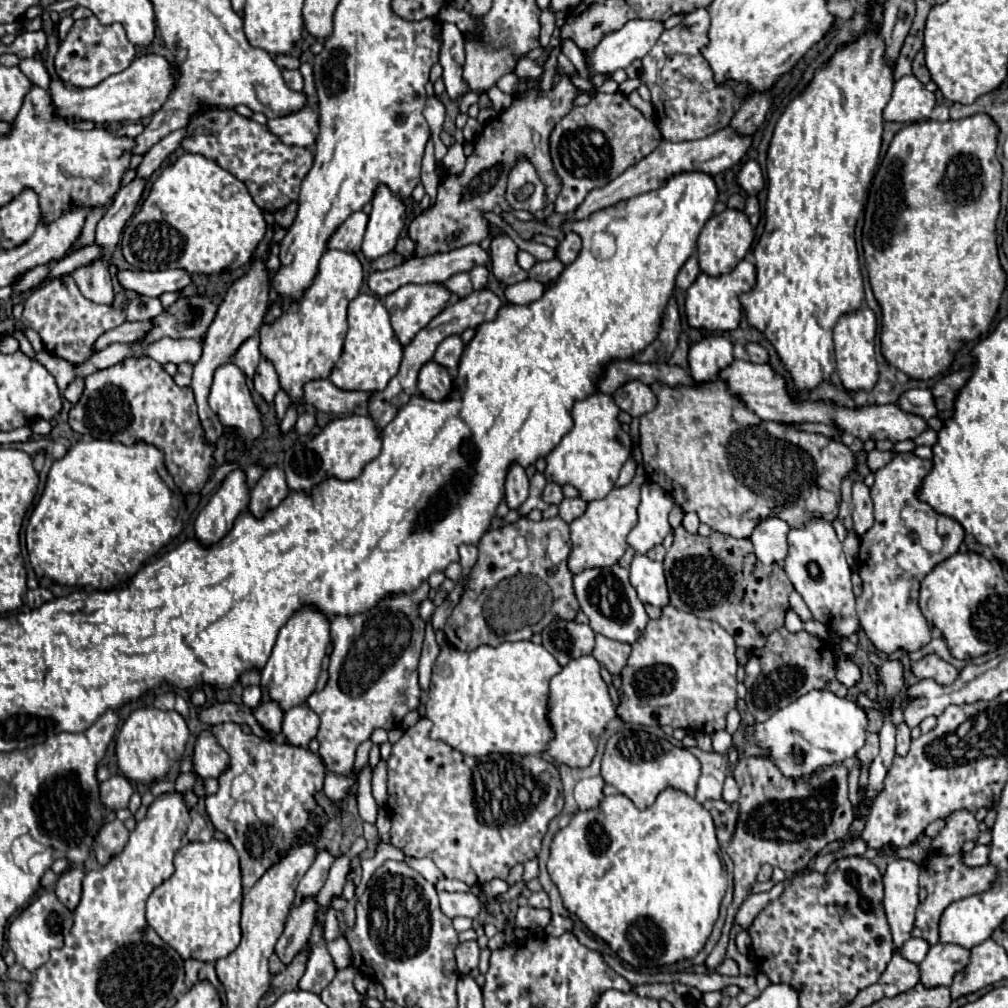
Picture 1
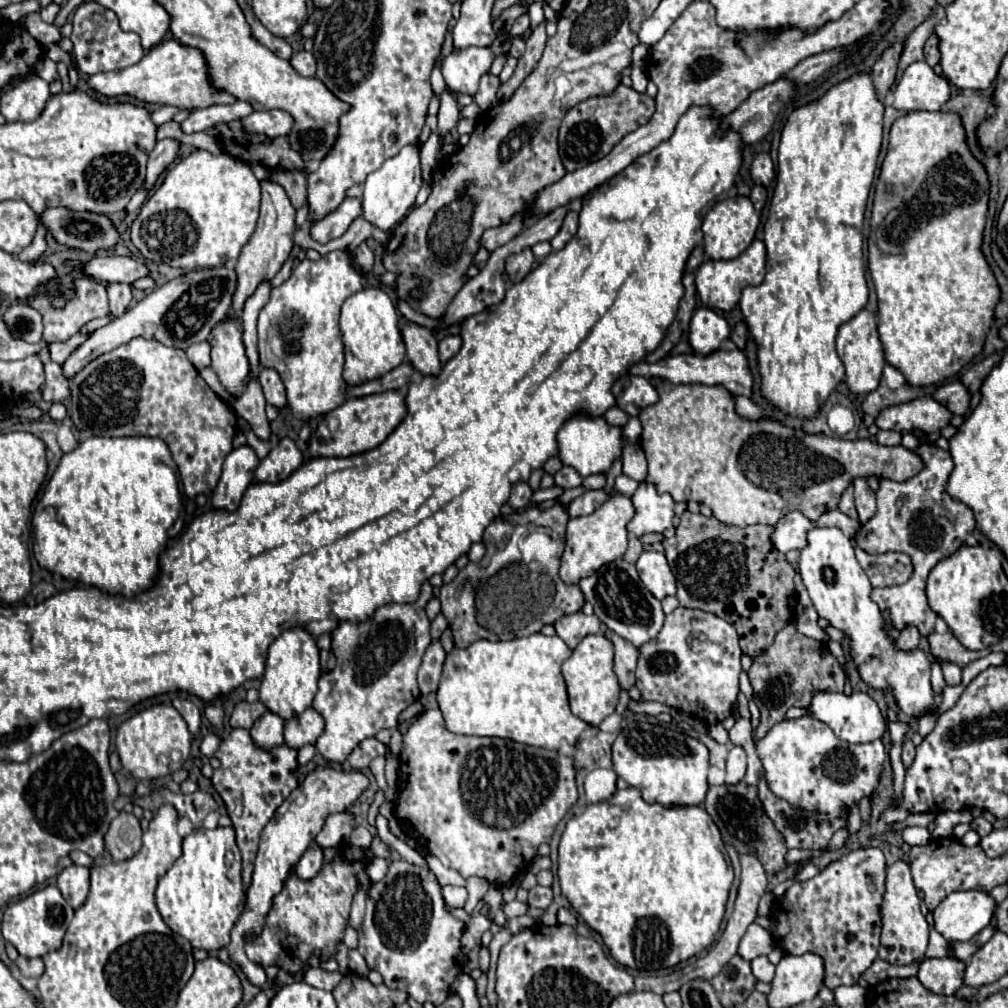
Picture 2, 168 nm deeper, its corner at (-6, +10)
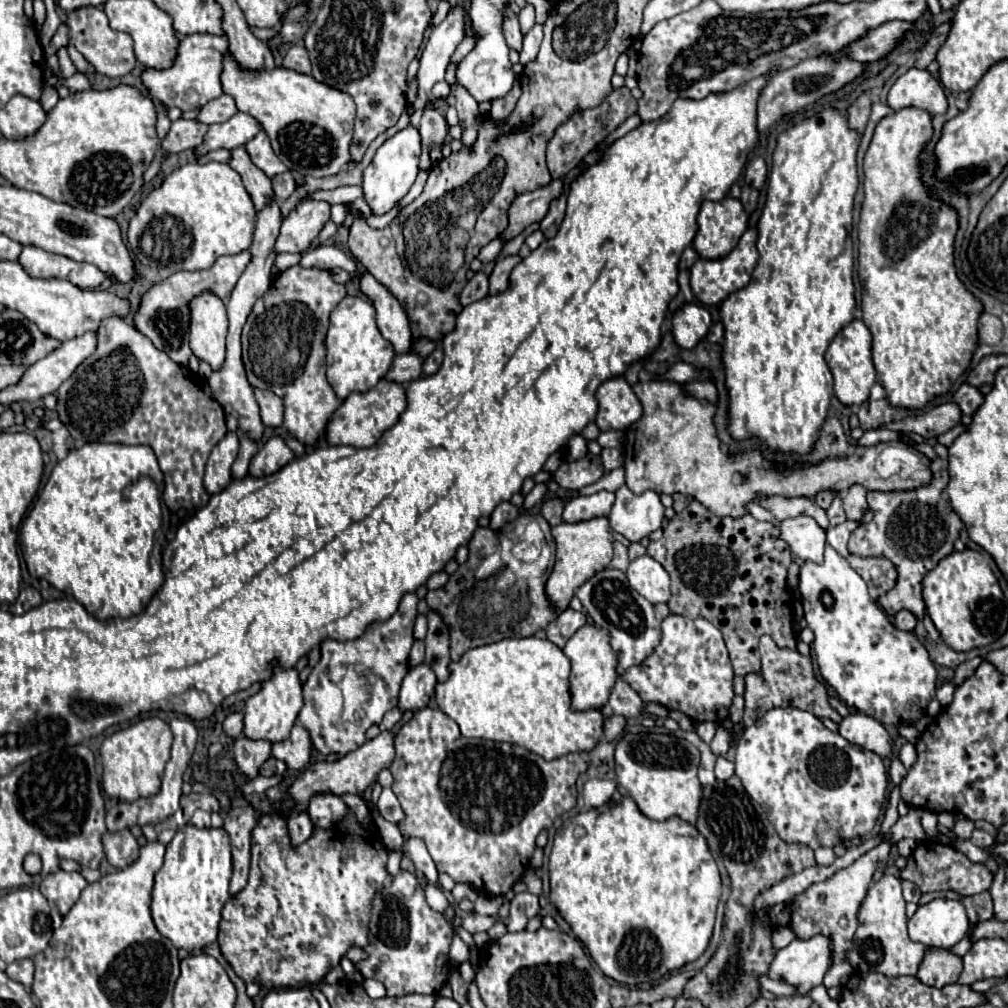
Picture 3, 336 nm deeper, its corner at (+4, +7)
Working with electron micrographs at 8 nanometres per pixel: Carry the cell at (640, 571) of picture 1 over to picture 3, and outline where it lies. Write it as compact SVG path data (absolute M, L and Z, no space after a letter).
M650 555L630 561L628 567L630 587L646 597L652 605L666 603L670 599L670 575L668 571Z

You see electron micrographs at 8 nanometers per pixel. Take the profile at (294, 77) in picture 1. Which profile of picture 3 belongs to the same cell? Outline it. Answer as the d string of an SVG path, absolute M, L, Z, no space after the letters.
M294 45L288 49L286 57L284 57L284 67L286 69L294 69L298 73L306 73L310 75L310 57L308 57L308 51L302 47L302 45Z

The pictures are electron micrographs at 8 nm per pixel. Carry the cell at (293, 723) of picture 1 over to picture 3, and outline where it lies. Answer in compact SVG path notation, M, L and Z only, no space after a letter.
M296 723L286 741L272 745L272 755L284 761L288 769L304 769L310 761L310 749L310 735L306 733L306 729L302 729L302 725Z

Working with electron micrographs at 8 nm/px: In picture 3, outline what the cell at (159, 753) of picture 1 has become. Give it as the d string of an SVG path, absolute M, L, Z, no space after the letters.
M149 717L132 723L128 729L120 729L114 735L106 737L100 755L104 765L102 787L108 797L114 797L124 803L132 803L140 797L150 797L158 793L164 767L170 759L172 731L168 723L158 717Z

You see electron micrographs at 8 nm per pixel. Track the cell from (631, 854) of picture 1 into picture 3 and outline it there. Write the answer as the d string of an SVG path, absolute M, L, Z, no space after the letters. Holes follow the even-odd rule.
M624 797L620 803L610 805L608 809L590 809L586 813L578 813L570 819L564 821L564 825L556 831L554 837L554 845L552 845L552 853L549 855L548 871L550 878L550 901L552 905L558 909L558 913L564 917L564 921L570 925L572 933L584 943L584 947L588 949L590 957L594 959L594 963L600 967L600 971L624 985L642 985L642 983L652 983L658 981L660 977L664 977L666 973L684 967L686 963L696 961L708 947L710 937L712 937L712 927L714 927L714 919L716 919L716 910L718 901L720 901L720 873L714 857L710 855L710 849L706 845L706 839L698 833L698 829L694 825L686 825L684 821L680 821L678 817L666 819L666 821L652 821L646 815L640 813L640 809L636 807L636 803L630 797ZM582 825L586 829L586 835L576 839L574 837L574 827Z

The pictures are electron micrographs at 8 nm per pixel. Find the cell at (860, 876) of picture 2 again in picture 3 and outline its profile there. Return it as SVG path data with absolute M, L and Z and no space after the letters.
M882 841L880 845L876 845L874 849L864 853L860 859L856 859L850 867L838 871L834 877L830 877L822 883L814 883L808 891L798 895L794 899L796 911L792 913L792 921L790 921L790 927L796 931L796 935L812 937L814 933L822 933L822 935L832 937L832 945L830 945L832 953L848 951L852 947L852 937L854 937L854 931L858 925L856 915L858 915L860 903L864 901L868 885L872 883L874 871L880 865L882 851L884 851L884 863L886 863L888 855L890 855L890 847L892 847L890 841Z

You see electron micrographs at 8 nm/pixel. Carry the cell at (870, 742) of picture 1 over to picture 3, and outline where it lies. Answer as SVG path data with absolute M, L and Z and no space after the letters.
M796 707L770 709L748 727L744 735L738 737L734 765L746 793L762 805L778 837L784 843L800 843L810 849L834 847L854 837L866 837L874 829L886 797L888 777L882 759L824 727L814 713Z

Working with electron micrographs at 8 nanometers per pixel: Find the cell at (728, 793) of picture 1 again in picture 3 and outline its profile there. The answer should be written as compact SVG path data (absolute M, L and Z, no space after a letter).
M718 757L718 761L716 761L716 769L714 769L714 773L716 773L716 779L720 779L720 781L724 781L724 779L728 779L728 777L732 777L732 775L734 775L734 763L730 763L730 761L726 761L724 757Z

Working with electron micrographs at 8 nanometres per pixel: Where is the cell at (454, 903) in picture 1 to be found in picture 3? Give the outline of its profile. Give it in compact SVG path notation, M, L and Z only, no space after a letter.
M428 883L428 885L424 887L424 893L426 893L426 903L428 903L434 911L444 913L444 911L448 909L448 899L446 899L446 895L444 895L436 885Z

